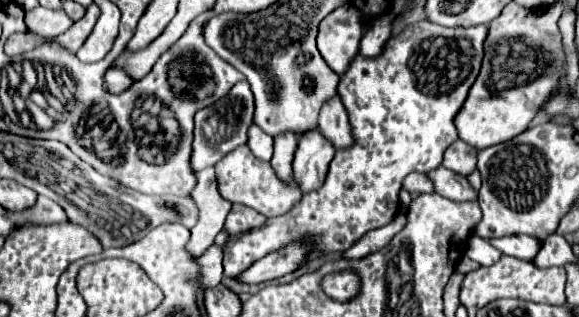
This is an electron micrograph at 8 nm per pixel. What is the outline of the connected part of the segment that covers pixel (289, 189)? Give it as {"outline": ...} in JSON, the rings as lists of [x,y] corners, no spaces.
{"outline":[[[235,148],[233,152],[229,152],[227,156],[223,156],[217,166],[215,166],[215,176],[217,176],[217,190],[223,194],[225,200],[237,202],[237,204],[245,204],[249,208],[255,208],[257,212],[261,208],[271,208],[271,210],[261,210],[261,214],[265,214],[267,218],[273,216],[281,216],[285,212],[289,212],[293,208],[293,204],[297,204],[297,200],[301,200],[301,192],[297,192],[297,182],[291,180],[289,184],[285,184],[275,172],[273,166],[269,162],[257,160],[249,148]]]}

